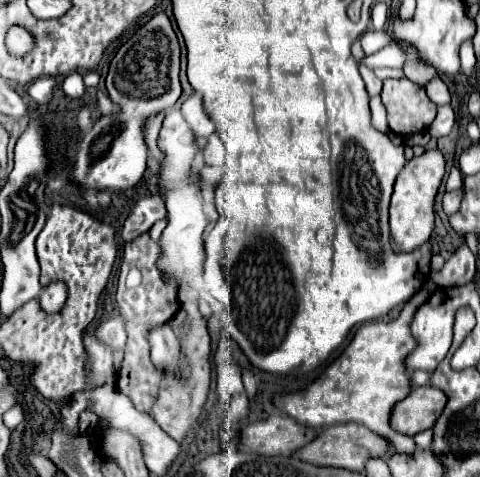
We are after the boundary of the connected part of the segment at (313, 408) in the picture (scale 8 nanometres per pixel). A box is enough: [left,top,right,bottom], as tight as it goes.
[274,289,430,453]

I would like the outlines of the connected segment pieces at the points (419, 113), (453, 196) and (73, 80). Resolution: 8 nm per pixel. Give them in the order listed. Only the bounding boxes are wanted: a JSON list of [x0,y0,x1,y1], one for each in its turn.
[[382,79,436,137],[442,189,462,215],[62,73,84,101]]

